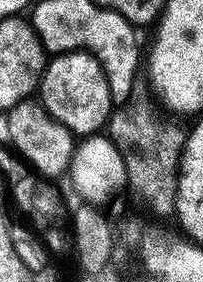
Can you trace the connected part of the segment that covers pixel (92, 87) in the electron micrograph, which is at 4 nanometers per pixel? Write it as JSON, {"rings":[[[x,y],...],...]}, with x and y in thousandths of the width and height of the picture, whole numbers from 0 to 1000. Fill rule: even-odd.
{"rings":[[[350,174],[325,188],[276,191],[236,220],[232,234],[212,241],[212,273],[192,284],[182,337],[212,369],[212,383],[300,443],[320,443],[355,482],[424,486],[512,461],[517,440],[552,404],[557,369],[527,301],[527,277],[483,213],[424,177],[414,177],[419,184],[379,177],[399,174]]]}

